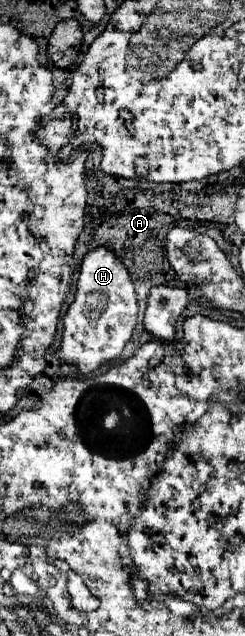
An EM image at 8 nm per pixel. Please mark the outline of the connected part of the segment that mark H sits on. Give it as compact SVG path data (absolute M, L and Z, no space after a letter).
M98 247L86 253L78 279L76 299L64 317L62 347L58 359L76 365L82 373L98 369L104 361L118 359L136 327L138 301L134 283L122 263L110 249Z

